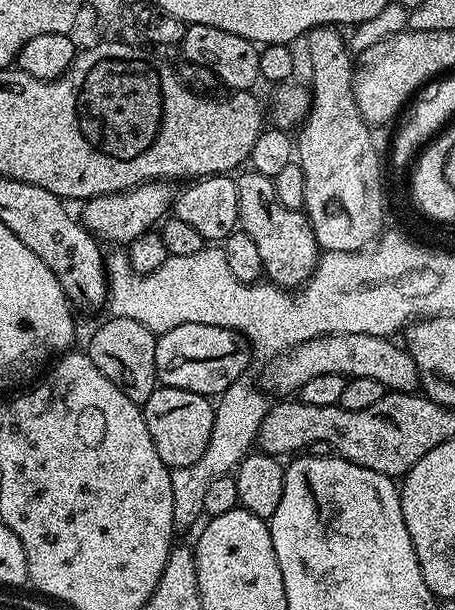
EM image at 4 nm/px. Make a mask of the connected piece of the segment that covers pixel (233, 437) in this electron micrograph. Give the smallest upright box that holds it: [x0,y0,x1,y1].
[170,383,270,529]

